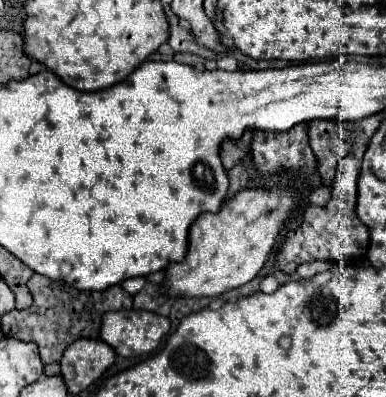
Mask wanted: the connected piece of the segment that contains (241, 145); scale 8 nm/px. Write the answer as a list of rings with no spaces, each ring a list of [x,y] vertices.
[[[245,131],[241,135],[241,139],[225,139],[221,143],[221,161],[225,169],[231,169],[233,165],[237,165],[241,161],[243,155],[249,153],[249,143],[251,143],[253,131]]]

